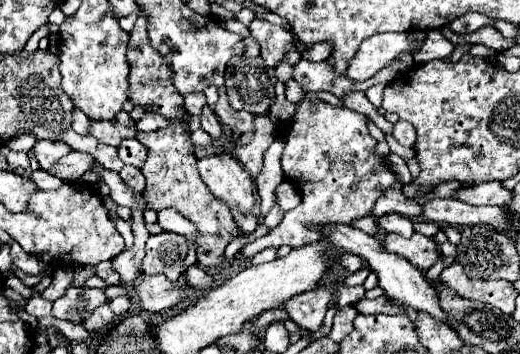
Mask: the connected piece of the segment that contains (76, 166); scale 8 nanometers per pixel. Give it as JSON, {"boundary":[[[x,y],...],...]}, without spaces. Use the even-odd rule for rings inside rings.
{"boundary":[[[71,150],[63,160],[59,160],[59,164],[55,164],[55,168],[51,168],[51,174],[59,176],[59,178],[63,178],[67,182],[75,182],[93,164],[95,164],[95,158],[91,154],[79,152],[79,150]]]}

